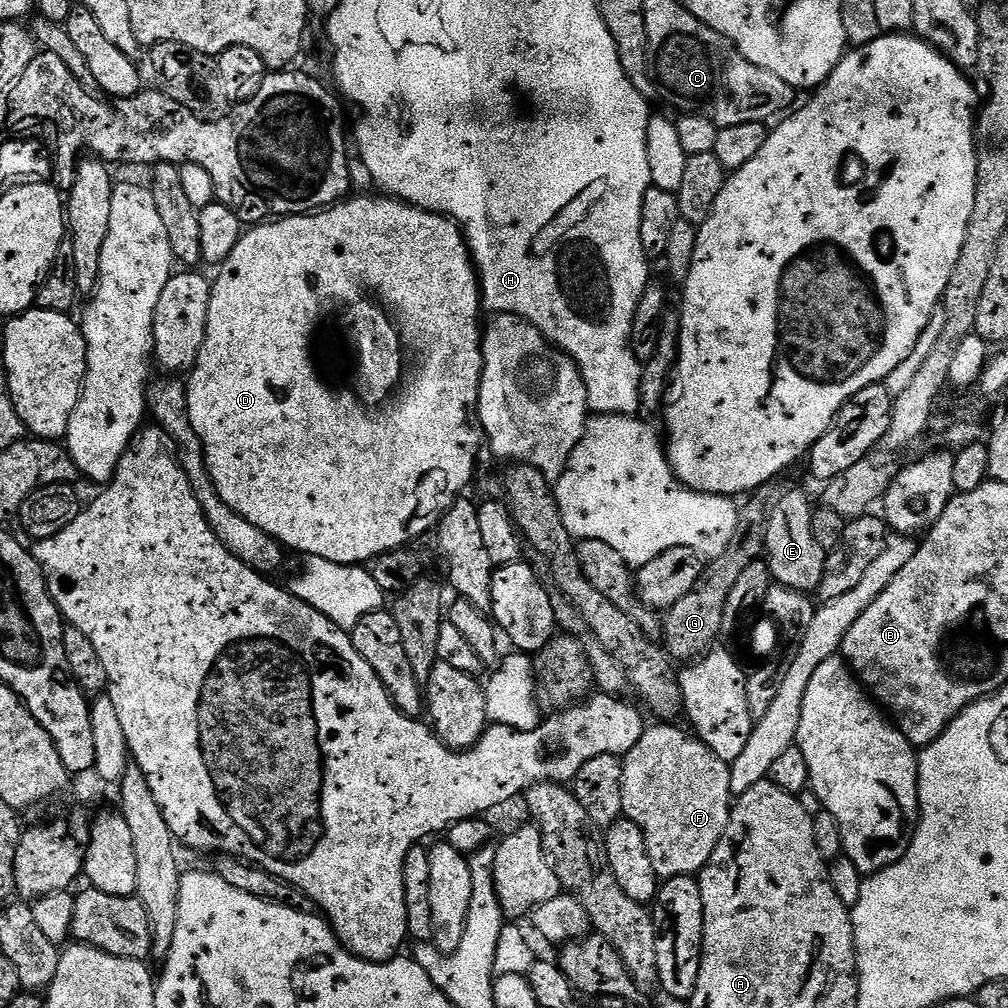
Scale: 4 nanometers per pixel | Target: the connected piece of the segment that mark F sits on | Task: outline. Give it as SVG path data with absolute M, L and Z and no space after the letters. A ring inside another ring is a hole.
M668 722L657 723L657 728L645 727L638 746L622 758L622 806L624 816L633 820L646 838L650 862L654 862L657 877L692 876L705 868L714 854L722 834L732 817L734 793L730 784L732 773L729 761L718 758L695 735L683 732Z

